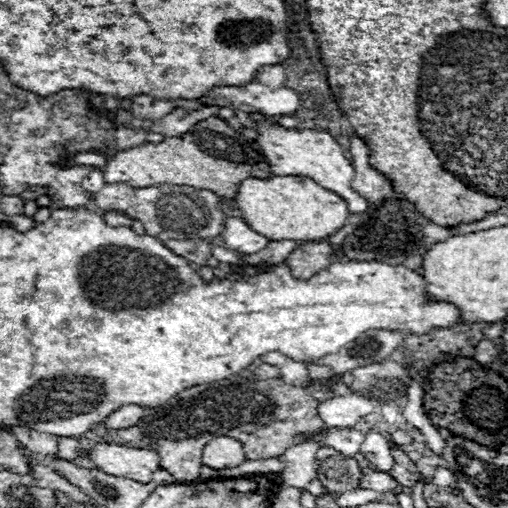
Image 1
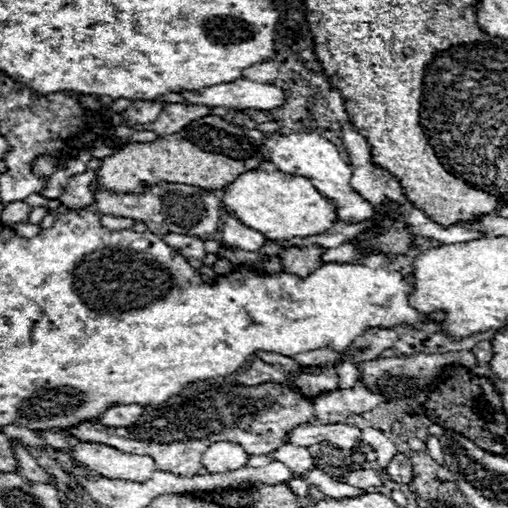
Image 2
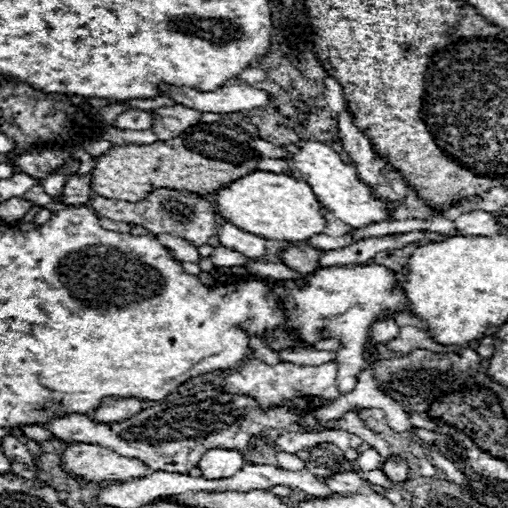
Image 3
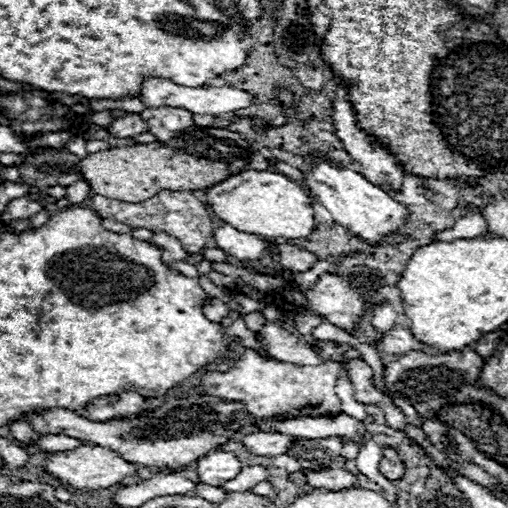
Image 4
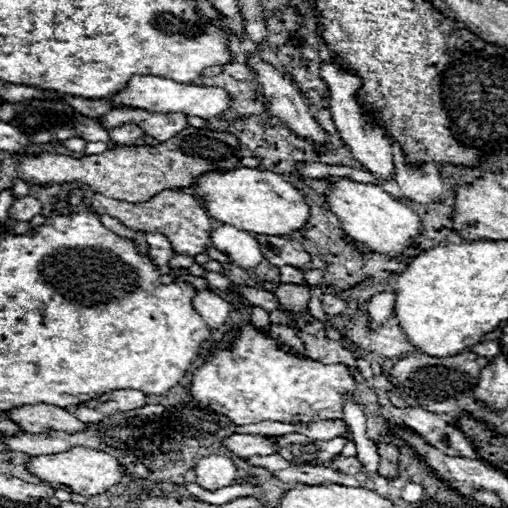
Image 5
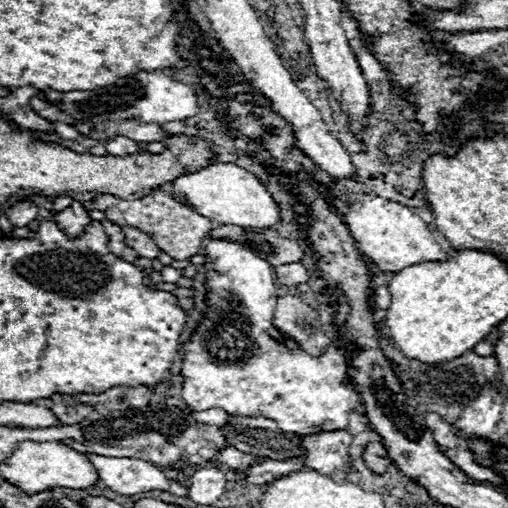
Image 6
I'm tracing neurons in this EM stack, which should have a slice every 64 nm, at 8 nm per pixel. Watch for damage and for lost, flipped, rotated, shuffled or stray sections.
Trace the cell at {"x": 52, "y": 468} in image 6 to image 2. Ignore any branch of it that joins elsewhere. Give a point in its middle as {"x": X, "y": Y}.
{"x": 92, "y": 456}

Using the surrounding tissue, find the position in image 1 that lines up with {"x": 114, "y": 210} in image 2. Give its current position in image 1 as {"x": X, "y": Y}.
{"x": 111, "y": 210}

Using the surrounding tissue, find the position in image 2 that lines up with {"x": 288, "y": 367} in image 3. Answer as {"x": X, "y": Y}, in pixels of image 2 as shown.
{"x": 287, "y": 365}

